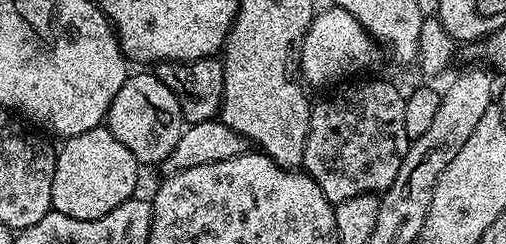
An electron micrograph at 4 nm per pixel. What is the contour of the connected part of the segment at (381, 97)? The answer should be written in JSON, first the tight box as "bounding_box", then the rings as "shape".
{"bounding_box":[301,80,410,205],"shape":[[[362,80],[359,84],[346,82],[335,87],[331,96],[315,103],[310,110],[308,138],[304,146],[301,167],[324,190],[331,204],[338,205],[348,198],[356,198],[365,192],[381,193],[392,186],[396,174],[400,174],[402,160],[410,149],[408,130],[404,130],[404,106],[406,96],[394,84],[386,80]]]}

